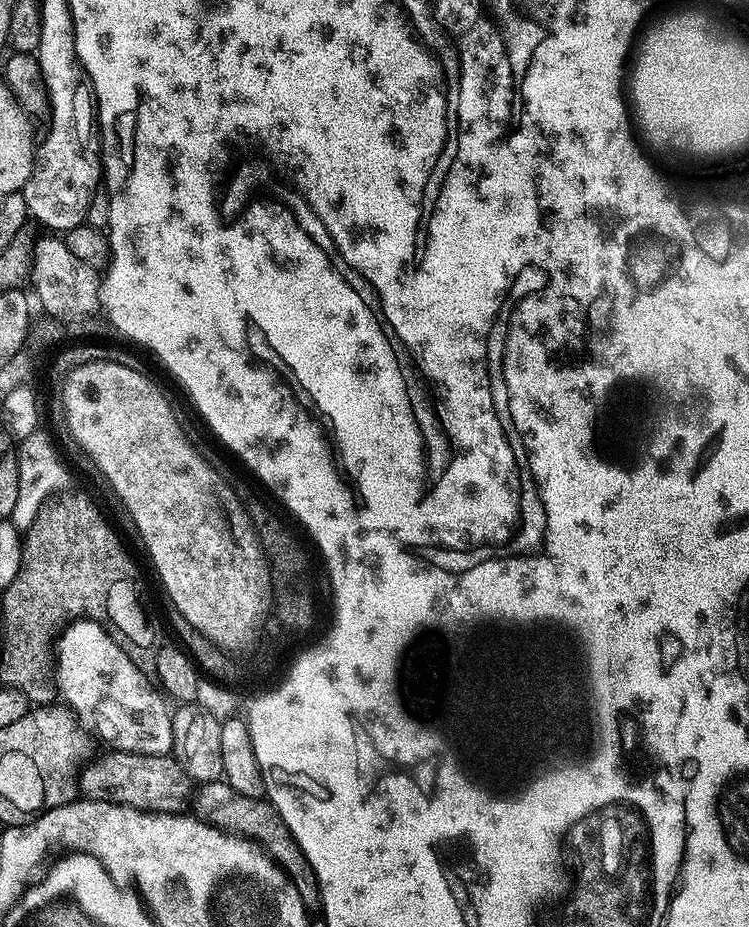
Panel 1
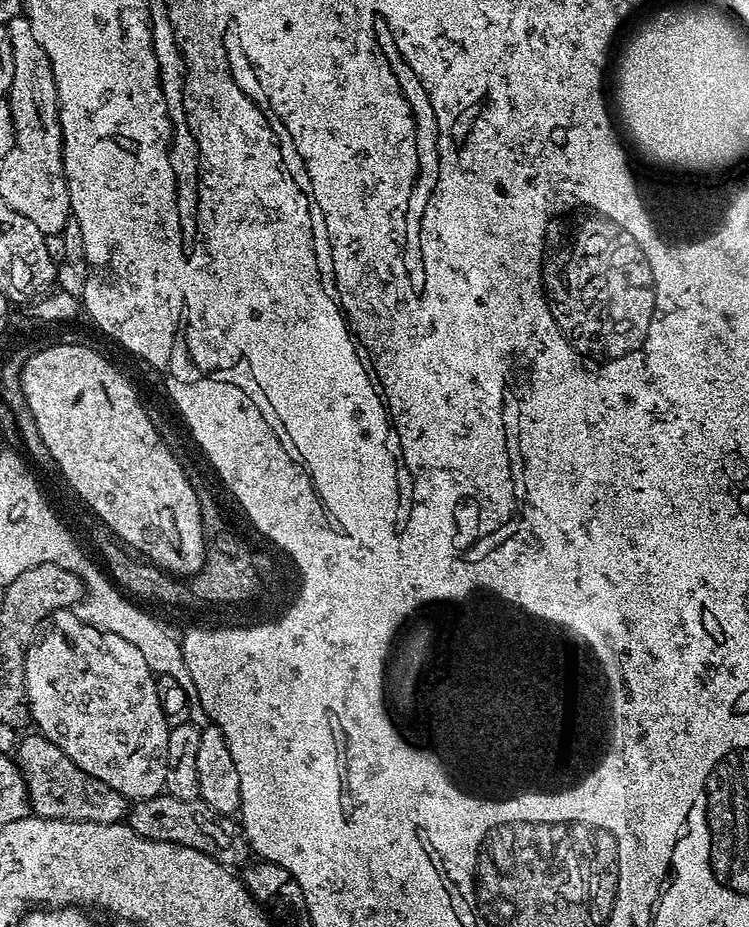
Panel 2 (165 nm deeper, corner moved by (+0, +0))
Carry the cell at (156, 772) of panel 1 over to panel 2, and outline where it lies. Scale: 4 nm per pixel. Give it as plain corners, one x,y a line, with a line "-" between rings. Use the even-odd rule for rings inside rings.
21,735
16,745
14,759
24,775
28,787
28,802
37,816
48,816
52,820
89,820
103,824
119,824
128,815
129,801
118,790
98,782
86,774
54,742
42,735

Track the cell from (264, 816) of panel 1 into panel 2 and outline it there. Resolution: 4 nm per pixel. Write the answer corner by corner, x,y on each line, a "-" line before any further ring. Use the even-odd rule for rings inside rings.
161,794
150,798
146,802
148,812
144,812
145,805
140,802
133,803
128,809
126,823
142,838
147,840
161,840
162,842
174,842
182,846
197,848
214,858
219,864
229,866
244,866
249,863
250,849
248,839
237,821
232,816
223,816
215,812
203,800
183,800
167,794

